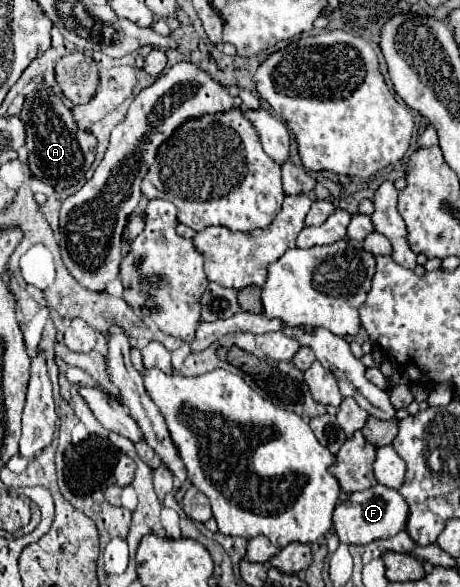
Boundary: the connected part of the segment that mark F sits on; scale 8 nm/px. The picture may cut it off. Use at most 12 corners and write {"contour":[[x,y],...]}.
{"contour":[[377,483],[333,513],[341,543],[365,545],[405,529],[409,505]]}

